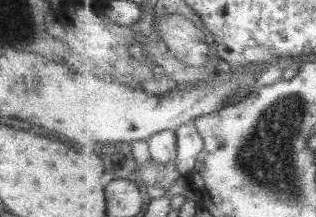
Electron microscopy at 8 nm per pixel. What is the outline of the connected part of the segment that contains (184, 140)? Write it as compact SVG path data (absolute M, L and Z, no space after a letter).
M193 122L179 126L176 137L178 156L174 166L182 175L188 176L196 167L199 155L204 151L205 142Z

